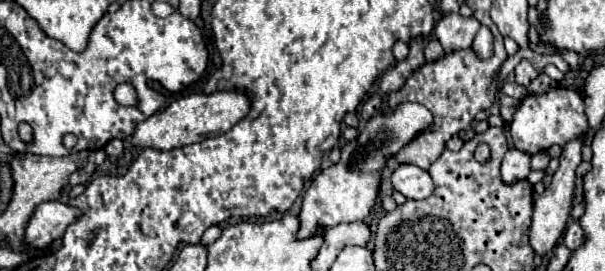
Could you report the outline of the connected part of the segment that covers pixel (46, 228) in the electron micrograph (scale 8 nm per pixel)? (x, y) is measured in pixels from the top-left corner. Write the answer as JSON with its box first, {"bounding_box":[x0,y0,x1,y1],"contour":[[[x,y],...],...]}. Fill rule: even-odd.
{"bounding_box":[25,201,81,249],"contour":[[[47,201],[37,207],[35,215],[27,225],[25,241],[31,249],[43,249],[53,241],[61,239],[65,229],[81,217],[77,207],[71,207],[63,201]]]}

